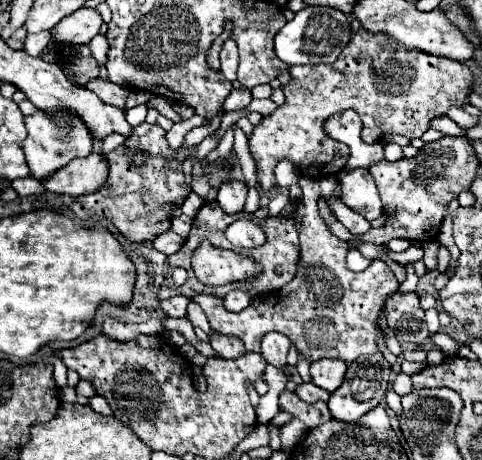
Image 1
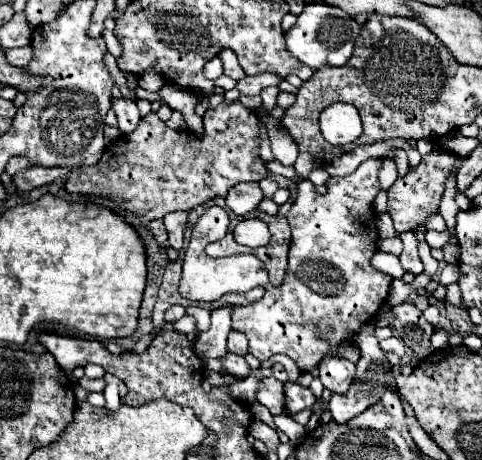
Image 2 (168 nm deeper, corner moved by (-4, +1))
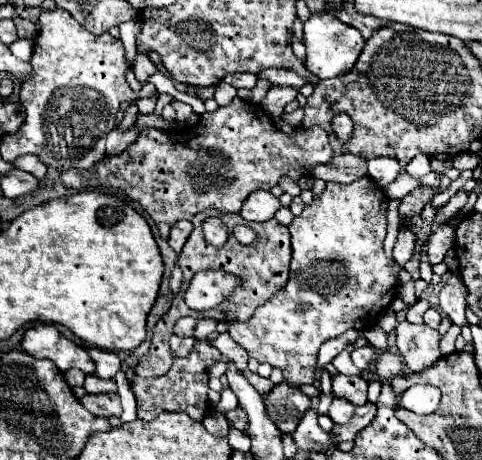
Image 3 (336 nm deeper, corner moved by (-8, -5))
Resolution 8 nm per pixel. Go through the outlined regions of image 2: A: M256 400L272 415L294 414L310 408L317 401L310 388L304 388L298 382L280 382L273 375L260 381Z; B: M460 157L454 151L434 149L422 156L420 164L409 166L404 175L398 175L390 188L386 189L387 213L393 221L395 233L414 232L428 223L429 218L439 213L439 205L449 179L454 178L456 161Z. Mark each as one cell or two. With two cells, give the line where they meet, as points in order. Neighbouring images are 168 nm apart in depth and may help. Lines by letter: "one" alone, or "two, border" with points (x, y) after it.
A: two, border (284, 383), (284, 411), (286, 413)
B: one

